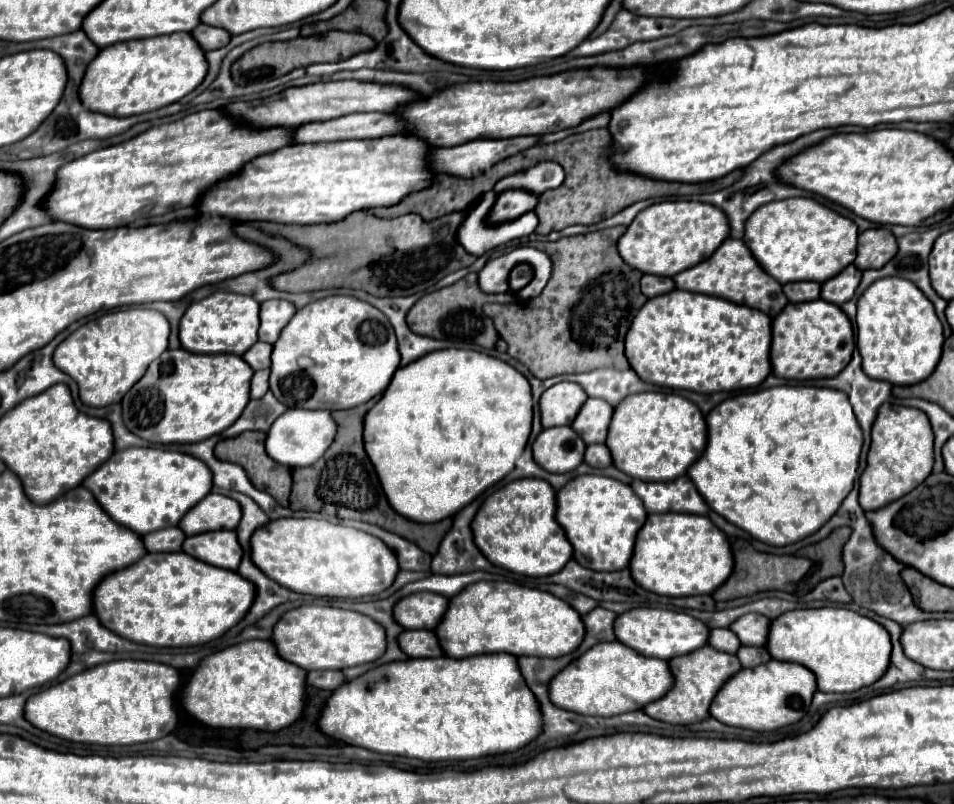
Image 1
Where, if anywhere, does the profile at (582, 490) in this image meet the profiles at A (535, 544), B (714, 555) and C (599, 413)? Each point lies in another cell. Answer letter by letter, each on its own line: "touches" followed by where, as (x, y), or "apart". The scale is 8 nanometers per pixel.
A: touches (561, 526)
B: touches (635, 540)
C: apart

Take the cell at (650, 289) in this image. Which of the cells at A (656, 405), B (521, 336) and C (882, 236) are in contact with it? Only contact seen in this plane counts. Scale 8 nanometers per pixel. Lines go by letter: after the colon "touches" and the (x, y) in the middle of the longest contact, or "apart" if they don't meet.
A: apart
B: touches (640, 288)
C: apart

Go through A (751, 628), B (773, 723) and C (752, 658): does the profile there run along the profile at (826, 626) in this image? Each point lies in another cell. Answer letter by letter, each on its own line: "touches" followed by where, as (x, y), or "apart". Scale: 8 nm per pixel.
A: touches (768, 634)
B: touches (800, 665)
C: touches (769, 652)

